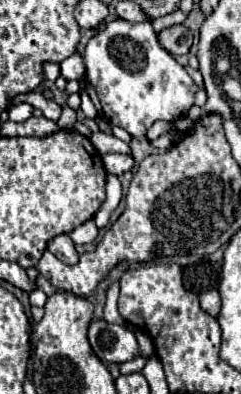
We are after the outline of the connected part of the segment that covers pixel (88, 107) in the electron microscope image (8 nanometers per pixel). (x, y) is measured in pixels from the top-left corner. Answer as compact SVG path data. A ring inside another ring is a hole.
M82 91L80 94L81 94L80 95L80 98L81 98L80 109L83 111L86 118L94 119L98 115L98 113L92 100L88 96L88 94L86 94L85 91Z

